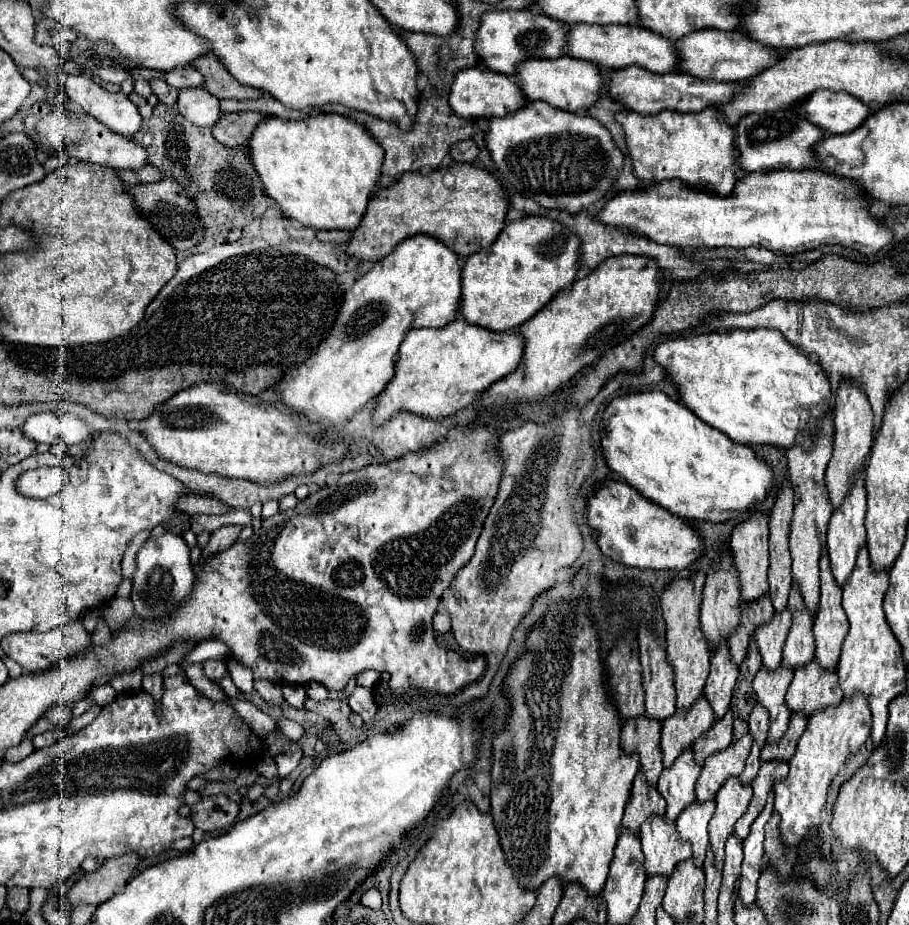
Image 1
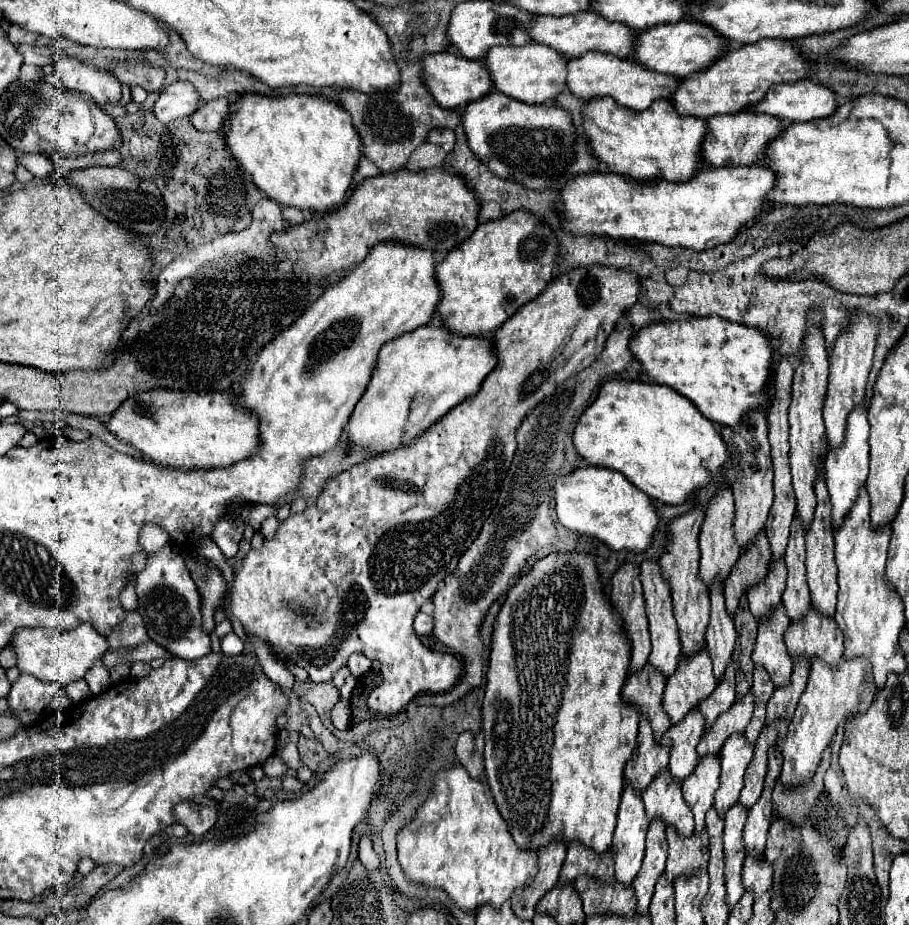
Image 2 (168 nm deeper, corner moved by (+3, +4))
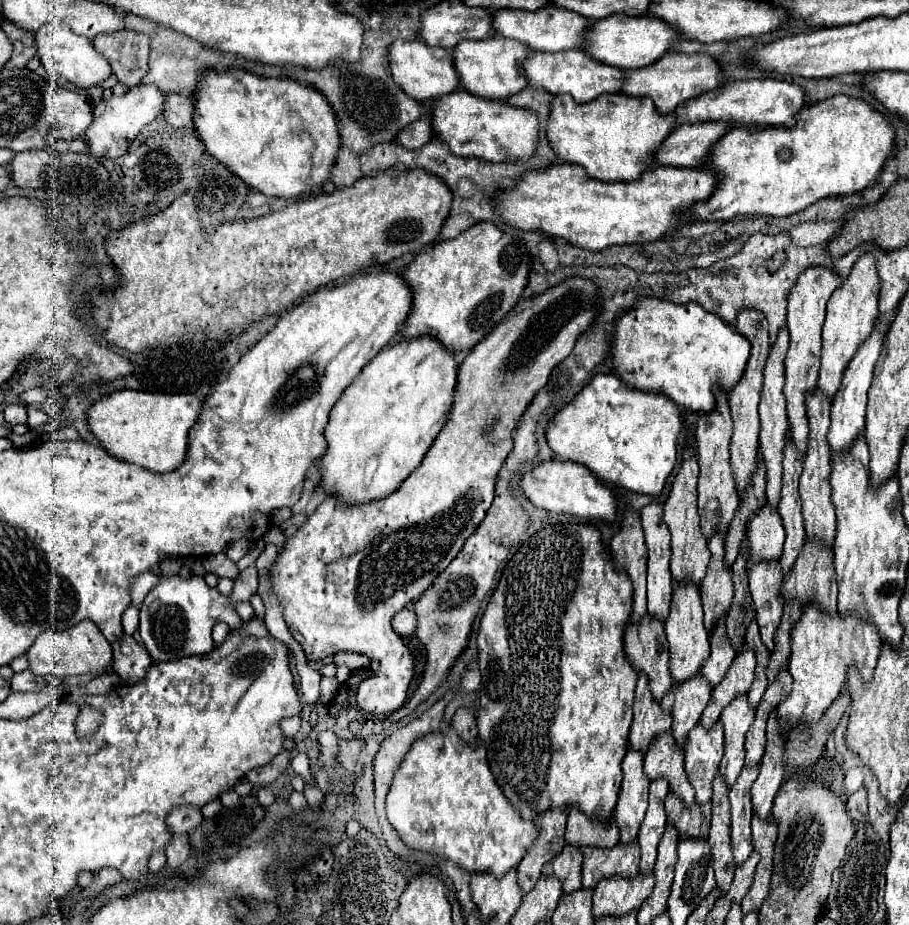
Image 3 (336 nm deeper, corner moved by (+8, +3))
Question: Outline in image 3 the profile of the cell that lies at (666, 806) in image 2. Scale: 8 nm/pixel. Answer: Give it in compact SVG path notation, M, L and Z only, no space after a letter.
M671 730L651 740L649 750L645 752L645 774L649 776L649 780L655 780L659 776L667 778L669 788L681 794L681 800L685 802L685 806L693 804L695 790L693 786L689 786L689 780L685 774L685 752L675 742Z

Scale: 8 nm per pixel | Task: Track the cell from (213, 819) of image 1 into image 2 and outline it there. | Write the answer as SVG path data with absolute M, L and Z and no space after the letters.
M184 801L174 807L174 815L180 825L184 825L192 835L204 835L208 833L216 819L218 819L218 809L216 805L204 805L204 803L192 803Z

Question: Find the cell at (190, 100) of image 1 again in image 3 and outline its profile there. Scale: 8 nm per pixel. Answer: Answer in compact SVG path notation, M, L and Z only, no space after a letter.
M137 86L137 90L129 90L123 96L113 96L109 100L101 100L93 108L93 122L85 130L85 138L89 142L89 156L93 158L117 158L123 156L129 144L135 140L139 130L161 116L165 94L161 94L155 86Z

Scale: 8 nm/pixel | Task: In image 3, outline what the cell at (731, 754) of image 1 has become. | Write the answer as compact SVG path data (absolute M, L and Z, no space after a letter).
M743 644L743 650L733 658L725 678L721 680L719 686L715 686L711 700L701 716L703 726L713 726L723 712L723 708L737 698L741 692L749 692L749 686L753 682L753 670L755 670L755 652Z

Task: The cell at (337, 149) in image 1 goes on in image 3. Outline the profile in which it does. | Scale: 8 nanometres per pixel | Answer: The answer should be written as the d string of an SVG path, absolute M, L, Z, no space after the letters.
M205 70L201 72L201 78L197 82L197 90L195 90L195 108L193 108L193 124L195 130L199 134L199 138L205 142L205 150L217 158L221 164L225 164L233 174L237 174L249 188L263 192L265 196L277 196L277 198L301 198L307 190L311 190L313 186L323 186L325 180L329 180L331 168L335 164L335 156L337 150L341 146L341 138L339 138L339 130L337 130L337 120L335 114L329 106L329 102L325 102L325 96L321 92L317 92L311 86L303 86L297 80L289 80L289 78L263 78L245 70L225 70L225 72L217 72L217 70Z

